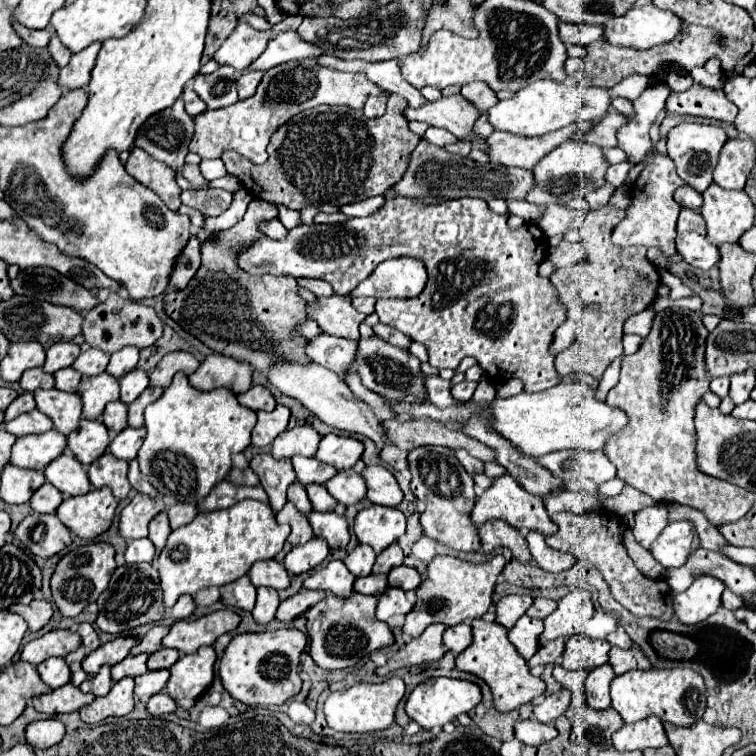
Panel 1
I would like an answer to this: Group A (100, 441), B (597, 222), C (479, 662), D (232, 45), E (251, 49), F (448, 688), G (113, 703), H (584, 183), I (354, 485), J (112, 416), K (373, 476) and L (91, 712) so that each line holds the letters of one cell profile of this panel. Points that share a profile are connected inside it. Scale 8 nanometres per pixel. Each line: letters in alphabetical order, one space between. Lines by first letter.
A
B
C
D E
F
G L
H
I
J
K

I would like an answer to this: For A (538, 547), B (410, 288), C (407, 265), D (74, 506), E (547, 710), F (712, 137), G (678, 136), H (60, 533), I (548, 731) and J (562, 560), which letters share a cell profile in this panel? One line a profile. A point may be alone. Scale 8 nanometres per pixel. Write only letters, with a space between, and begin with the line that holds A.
A J
B C
D
E
F G
H
I

